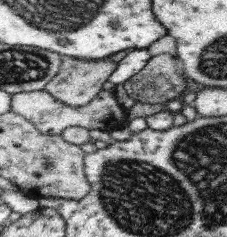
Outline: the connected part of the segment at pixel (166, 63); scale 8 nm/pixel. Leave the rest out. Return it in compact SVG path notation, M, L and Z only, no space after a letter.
M171 55L150 57L139 73L123 83L130 99L141 103L167 103L181 98L186 87L185 76L175 69Z

